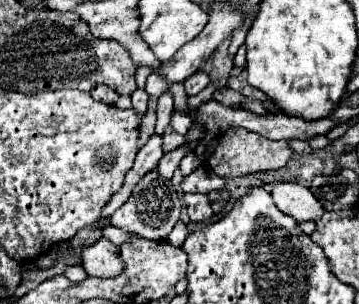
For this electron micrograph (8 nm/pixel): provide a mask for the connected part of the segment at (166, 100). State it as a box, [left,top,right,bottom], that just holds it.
[155,92,174,136]

